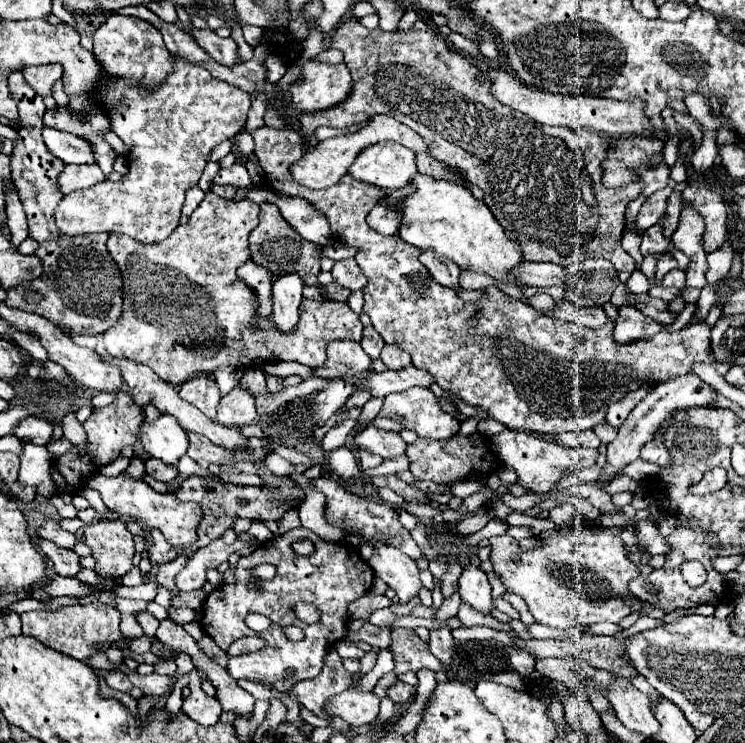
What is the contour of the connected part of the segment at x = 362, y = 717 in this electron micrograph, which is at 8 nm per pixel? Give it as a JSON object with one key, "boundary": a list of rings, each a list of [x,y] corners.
{"boundary":[[[351,687],[345,693],[333,697],[329,701],[329,713],[341,717],[351,727],[369,725],[379,713],[379,701],[373,691],[361,691],[359,687]]]}

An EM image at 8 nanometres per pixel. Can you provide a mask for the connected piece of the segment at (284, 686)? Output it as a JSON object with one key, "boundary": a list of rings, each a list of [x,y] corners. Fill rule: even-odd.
{"boundary":[[[305,527],[291,529],[277,539],[271,539],[267,543],[257,545],[257,549],[241,557],[239,563],[235,565],[235,583],[223,583],[219,589],[213,589],[205,603],[203,603],[203,617],[201,617],[201,627],[203,631],[217,643],[219,649],[227,651],[233,639],[237,637],[247,637],[247,635],[257,635],[245,625],[245,615],[247,613],[261,613],[271,619],[271,627],[263,633],[259,633],[267,645],[251,655],[239,655],[239,657],[229,657],[227,671],[233,679],[249,679],[249,681],[259,681],[265,685],[271,685],[279,691],[287,691],[293,683],[301,679],[313,679],[321,673],[325,665],[325,655],[333,647],[335,641],[343,641],[347,637],[347,625],[349,625],[349,603],[361,597],[365,591],[373,587],[375,573],[369,567],[367,561],[359,557],[359,553],[347,545],[347,543],[331,543],[323,541],[317,533]],[[297,539],[311,539],[317,543],[317,551],[309,557],[297,557],[291,543]],[[261,563],[271,563],[277,569],[277,575],[273,581],[259,583],[259,591],[249,589],[249,583],[253,583],[253,575],[249,573],[251,567],[261,565]],[[303,601],[303,603],[313,603],[321,609],[321,621],[315,625],[305,625],[303,621],[297,619],[293,607]],[[295,625],[303,631],[301,641],[291,641],[285,635],[285,627]],[[291,671],[289,677],[285,673]]]}

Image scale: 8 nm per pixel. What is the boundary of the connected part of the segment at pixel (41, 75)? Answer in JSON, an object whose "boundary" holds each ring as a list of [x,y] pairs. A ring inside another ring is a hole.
{"boundary":[[[57,63],[49,65],[37,65],[37,67],[23,67],[21,69],[25,81],[41,95],[41,97],[51,97],[53,95],[53,85],[63,77],[63,69]]]}

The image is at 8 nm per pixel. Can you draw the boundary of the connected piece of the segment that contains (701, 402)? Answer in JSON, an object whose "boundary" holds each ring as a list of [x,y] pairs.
{"boundary":[[[695,373],[691,375],[685,375],[681,379],[673,379],[673,381],[665,381],[665,383],[659,383],[657,387],[653,387],[645,399],[639,401],[639,405],[629,413],[627,421],[623,423],[623,427],[619,429],[619,435],[613,443],[607,445],[607,467],[605,467],[605,475],[607,477],[601,477],[601,481],[607,481],[609,475],[613,473],[621,473],[623,467],[631,461],[635,461],[639,457],[639,449],[645,441],[653,439],[655,433],[659,431],[661,423],[677,409],[677,407],[695,407],[695,406],[707,406],[711,404],[715,397],[714,389],[703,383]]]}

